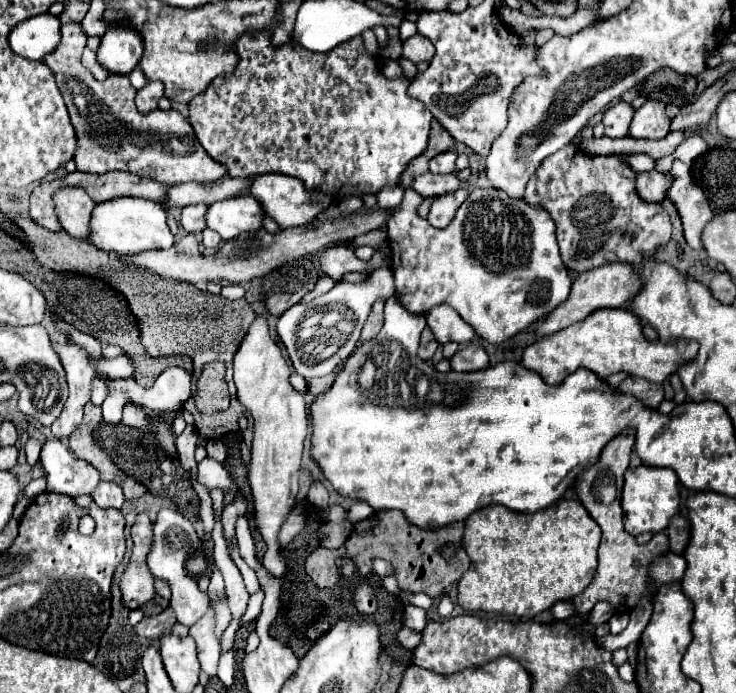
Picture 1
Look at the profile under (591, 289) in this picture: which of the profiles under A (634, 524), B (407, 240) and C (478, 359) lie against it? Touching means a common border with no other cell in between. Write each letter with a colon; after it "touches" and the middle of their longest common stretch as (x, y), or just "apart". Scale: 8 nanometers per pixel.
A: apart
B: touches (555, 308)
C: apart

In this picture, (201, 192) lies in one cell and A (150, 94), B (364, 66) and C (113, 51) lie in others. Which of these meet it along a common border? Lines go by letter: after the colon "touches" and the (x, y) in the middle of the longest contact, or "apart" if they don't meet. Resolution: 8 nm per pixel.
A: apart
B: touches (239, 176)
C: apart

